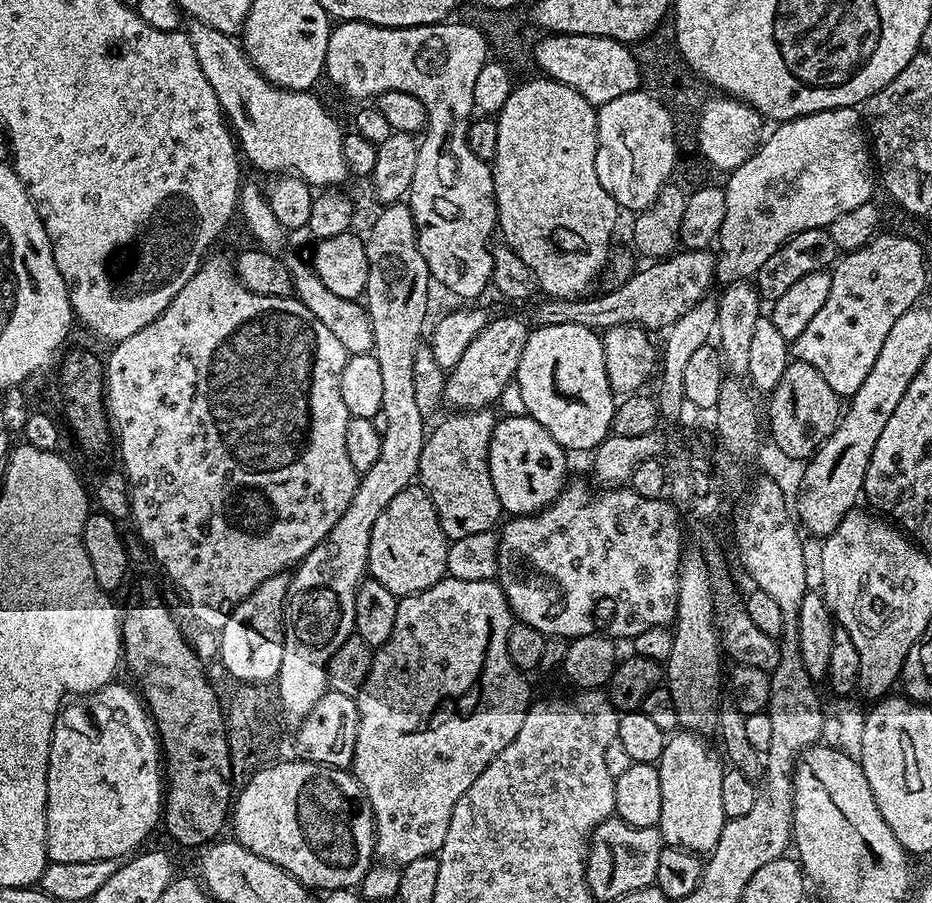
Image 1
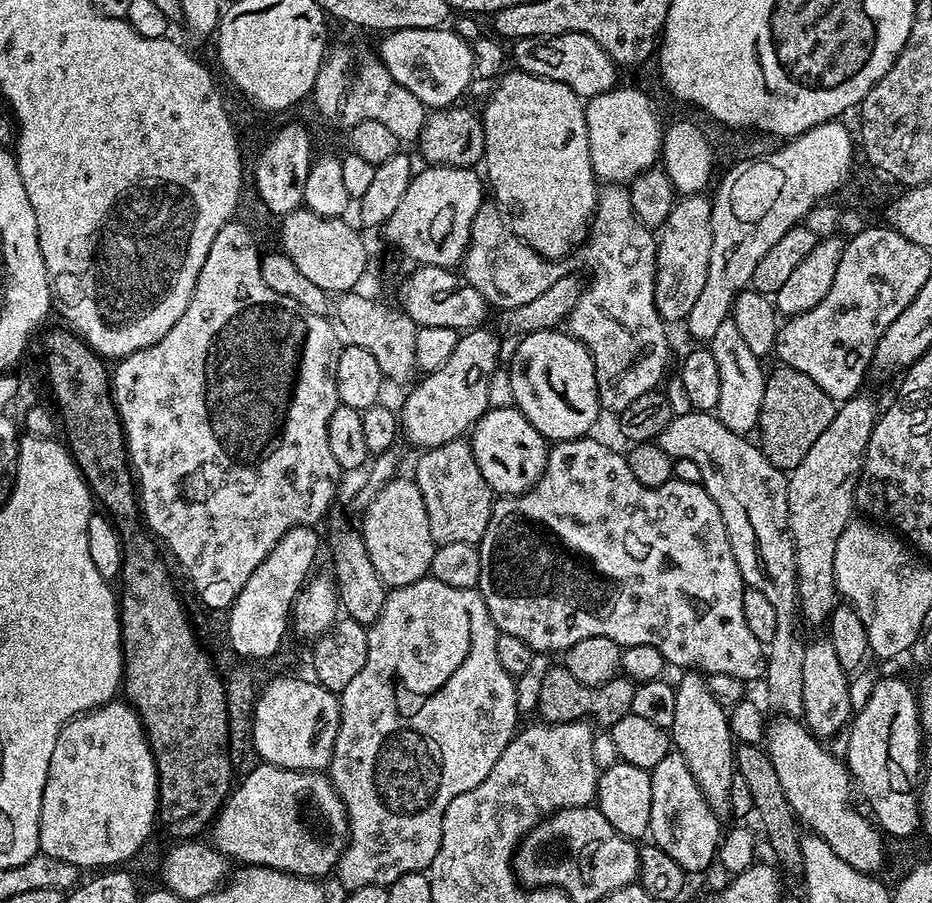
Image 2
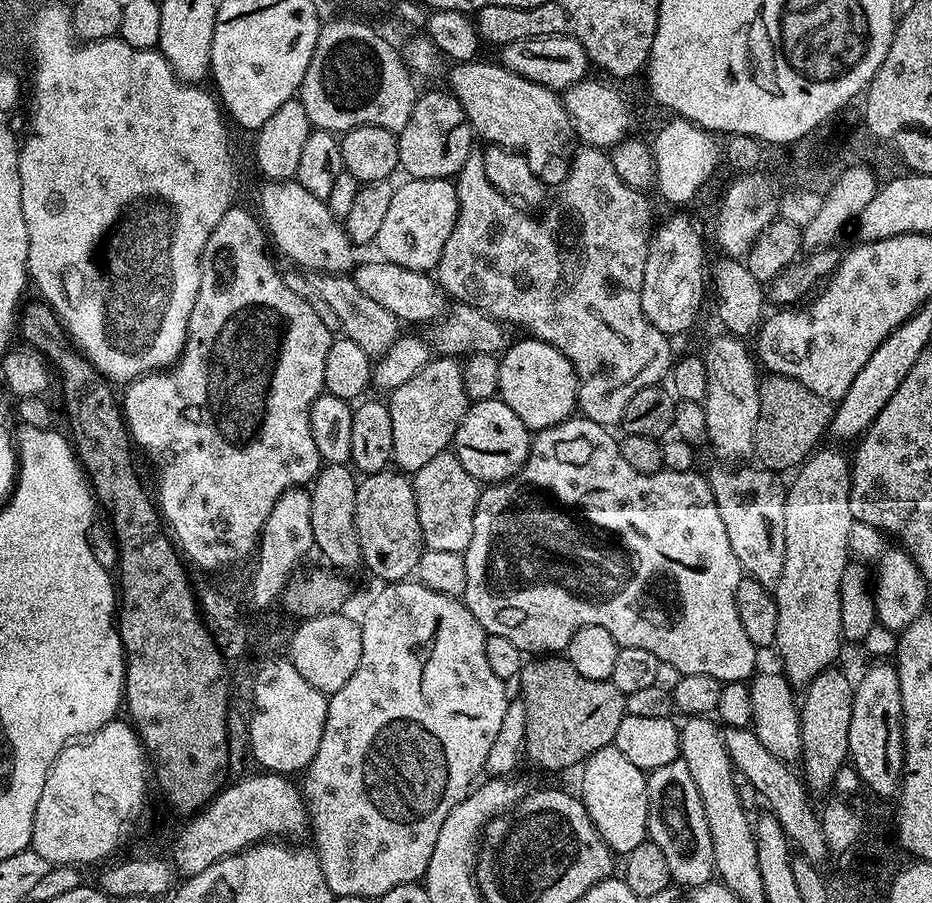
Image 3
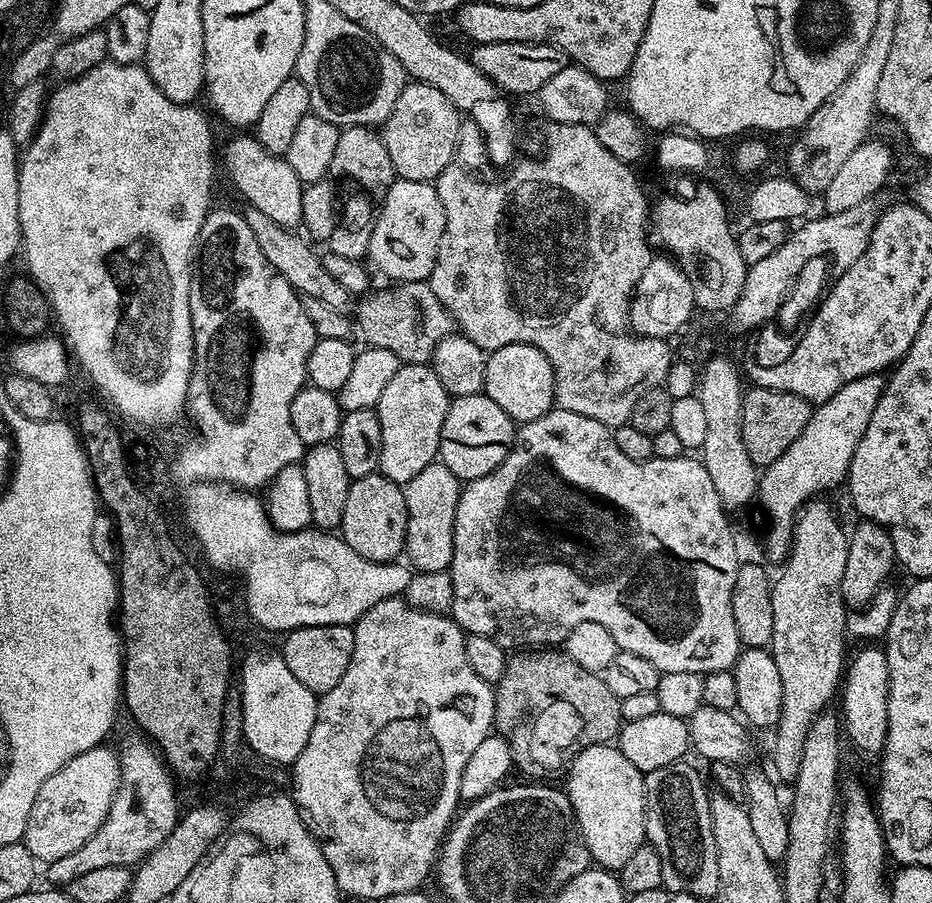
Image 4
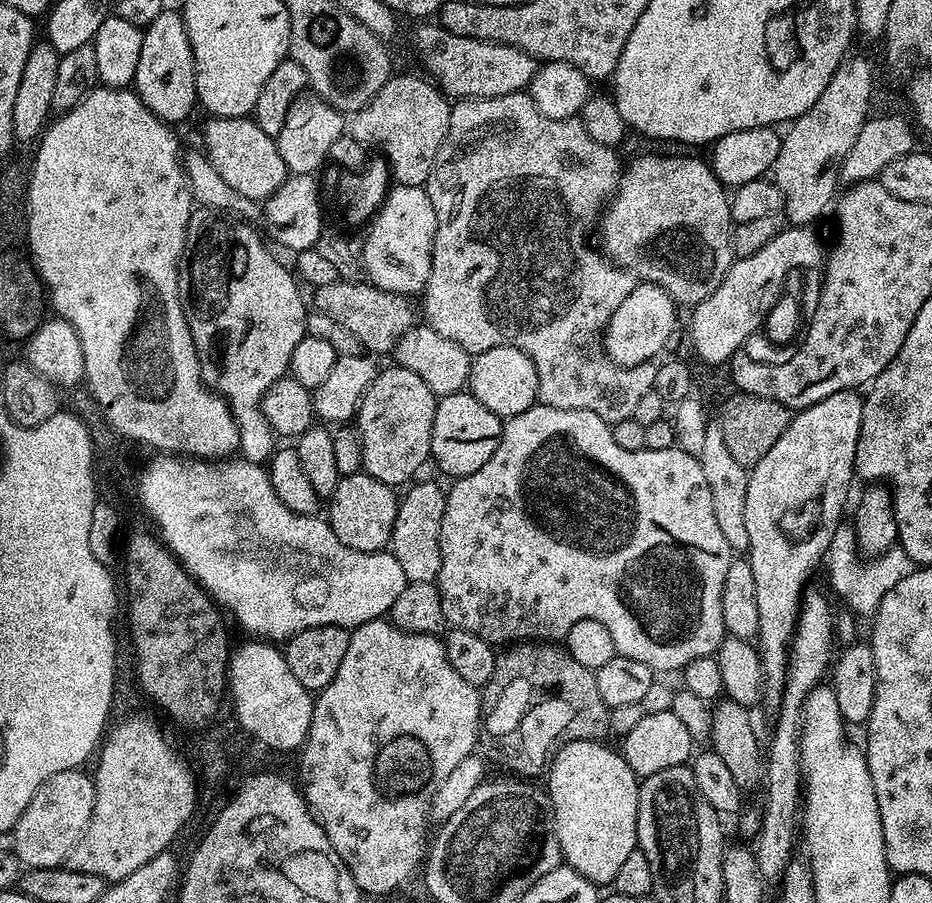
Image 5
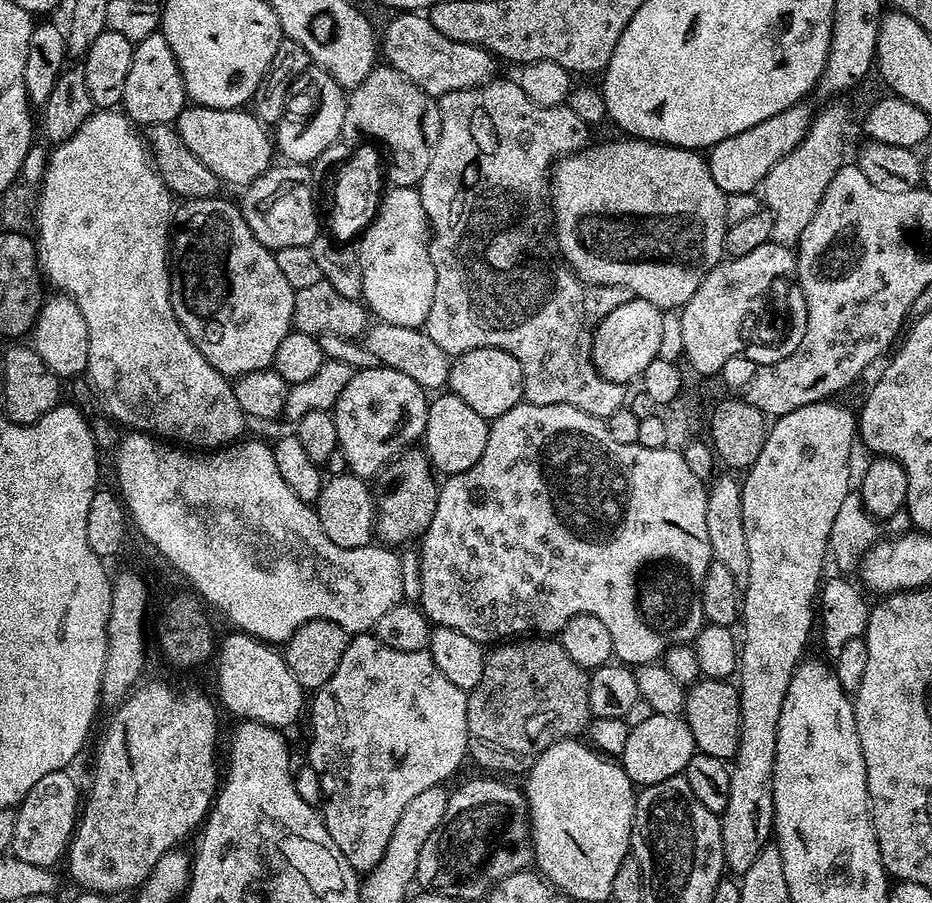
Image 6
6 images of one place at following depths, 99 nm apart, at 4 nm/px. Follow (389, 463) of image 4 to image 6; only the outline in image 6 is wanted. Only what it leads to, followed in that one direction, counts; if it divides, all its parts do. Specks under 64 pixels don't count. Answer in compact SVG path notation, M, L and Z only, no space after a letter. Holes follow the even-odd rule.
M377 366L353 371L346 390L338 394L336 407L331 409L338 430L338 450L345 456L347 471L375 478L391 460L415 445L426 430L429 399L429 393L402 370Z

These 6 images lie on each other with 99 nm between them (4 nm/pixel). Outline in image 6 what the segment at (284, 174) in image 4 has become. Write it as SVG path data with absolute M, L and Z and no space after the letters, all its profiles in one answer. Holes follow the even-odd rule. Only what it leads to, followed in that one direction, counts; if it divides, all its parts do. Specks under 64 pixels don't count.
M185 106L176 119L176 133L186 146L225 185L247 186L267 168L273 167L274 140L269 129L251 111L238 108L202 108Z

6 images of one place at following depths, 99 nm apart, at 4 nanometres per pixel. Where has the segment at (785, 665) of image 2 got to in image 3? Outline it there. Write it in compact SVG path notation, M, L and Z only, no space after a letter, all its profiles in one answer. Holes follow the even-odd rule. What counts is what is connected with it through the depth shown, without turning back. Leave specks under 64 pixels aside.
M720 466L707 473L708 485L726 525L726 535L738 558L741 569L751 579L762 582L769 590L775 589L782 578L782 564L786 562L786 514L784 498L786 484L777 473L763 466Z

